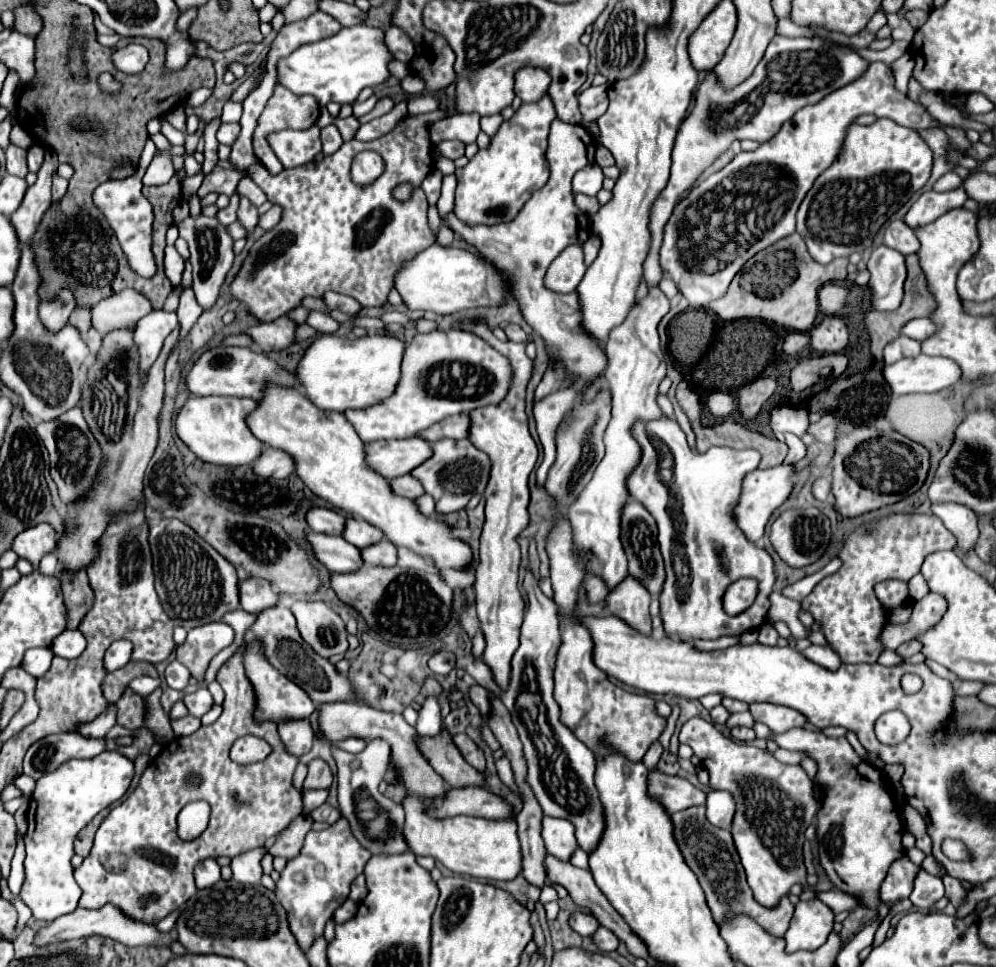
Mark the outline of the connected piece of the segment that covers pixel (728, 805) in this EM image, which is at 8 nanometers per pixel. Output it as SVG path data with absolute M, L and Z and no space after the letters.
M709 791L705 807L711 825L729 829L729 823L733 821L733 797L727 791Z

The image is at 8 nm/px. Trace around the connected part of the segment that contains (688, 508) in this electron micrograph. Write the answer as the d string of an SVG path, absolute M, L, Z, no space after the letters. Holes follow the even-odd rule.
M661 415L653 421L635 421L631 435L641 445L641 461L629 473L627 491L629 497L643 503L643 507L655 517L659 527L659 545L665 559L667 579L659 595L661 601L661 619L667 637L679 637L681 641L691 639L719 639L723 635L741 635L755 625L763 625L769 611L769 593L775 583L773 559L765 549L759 549L755 543L749 543L745 535L737 529L733 519L733 507L737 505L737 495L741 493L741 479L747 471L757 469L759 453L755 449L731 449L731 447L711 447L707 453L691 451L687 445L685 433L675 419ZM751 577L757 581L757 597L749 609L729 617L723 611L721 599L725 589L737 579Z

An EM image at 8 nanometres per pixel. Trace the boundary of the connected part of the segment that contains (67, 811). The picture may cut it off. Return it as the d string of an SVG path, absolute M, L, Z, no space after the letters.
M105 751L93 759L71 759L57 771L43 775L29 801L29 831L25 835L25 883L19 893L35 919L53 921L77 909L81 889L73 879L73 841L77 833L105 807L121 799L133 777L133 761L119 751Z

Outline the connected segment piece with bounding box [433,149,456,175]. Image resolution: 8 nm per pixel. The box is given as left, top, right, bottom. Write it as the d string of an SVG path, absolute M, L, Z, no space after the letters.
M433 149L433 151L435 151L436 168L439 169L443 175L453 174L456 169L454 162L445 157L441 157L441 155L437 153L437 149Z

